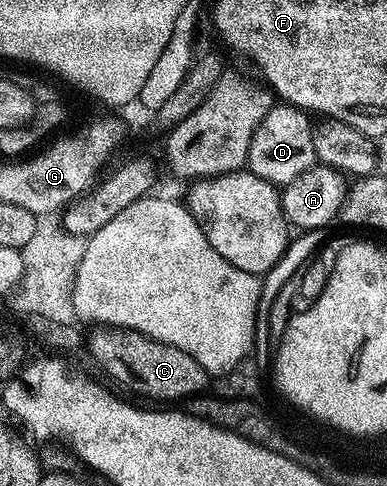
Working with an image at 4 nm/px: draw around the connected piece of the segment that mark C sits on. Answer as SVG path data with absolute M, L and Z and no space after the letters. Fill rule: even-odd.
M107 327L95 330L95 335L88 340L89 358L94 358L116 382L138 395L147 395L150 399L179 399L185 401L191 395L197 395L207 390L206 382L208 376L202 368L188 353L176 349L172 345L164 345L147 335L141 335L138 331L125 331L123 327Z

